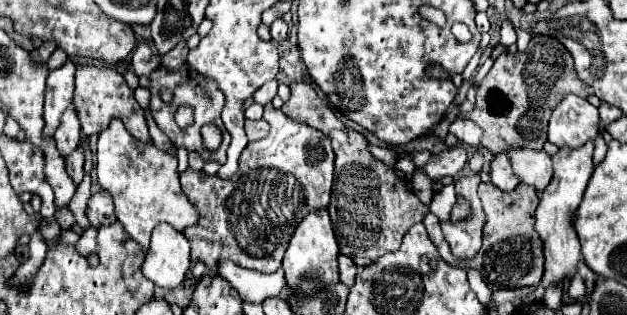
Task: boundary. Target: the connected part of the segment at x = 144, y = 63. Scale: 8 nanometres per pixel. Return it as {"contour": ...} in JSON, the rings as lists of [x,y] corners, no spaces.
{"contour":[[[139,43],[139,47],[135,47],[135,51],[133,51],[131,65],[137,75],[151,75],[159,67],[159,55],[153,53],[153,49],[149,45]]]}

